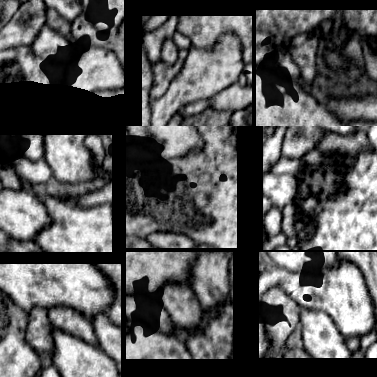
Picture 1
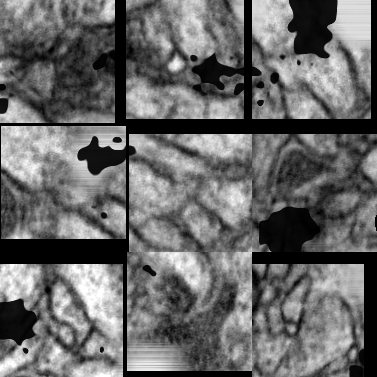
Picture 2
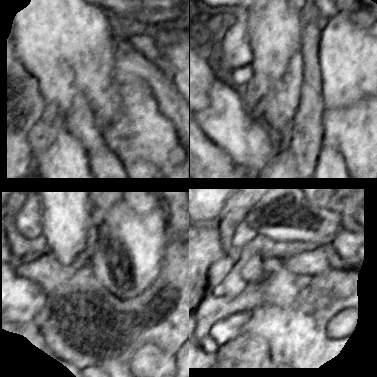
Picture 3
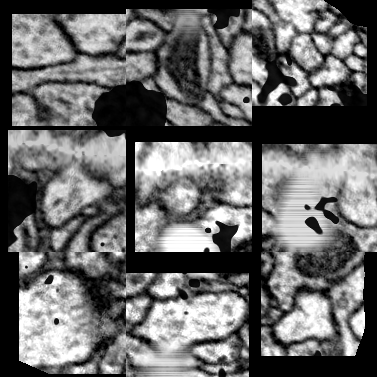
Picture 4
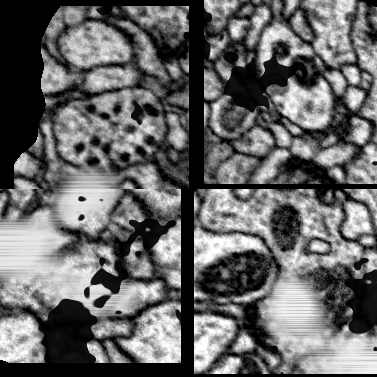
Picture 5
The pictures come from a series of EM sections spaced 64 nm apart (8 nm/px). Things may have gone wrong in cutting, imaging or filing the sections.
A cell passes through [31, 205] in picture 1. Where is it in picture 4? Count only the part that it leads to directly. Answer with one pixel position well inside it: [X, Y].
[65, 196]

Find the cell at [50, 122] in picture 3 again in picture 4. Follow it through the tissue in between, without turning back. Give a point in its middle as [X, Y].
[143, 353]

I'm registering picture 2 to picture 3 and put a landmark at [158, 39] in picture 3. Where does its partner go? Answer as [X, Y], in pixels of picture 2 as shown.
[75, 84]

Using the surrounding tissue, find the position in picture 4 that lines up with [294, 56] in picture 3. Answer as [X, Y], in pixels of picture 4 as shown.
[41, 93]

